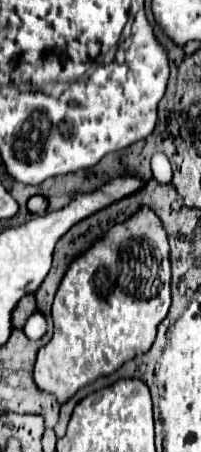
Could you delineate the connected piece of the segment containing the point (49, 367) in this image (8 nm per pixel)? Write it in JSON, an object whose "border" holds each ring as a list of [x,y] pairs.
{"border":[[[141,208],[127,222],[113,226],[87,252],[77,256],[53,302],[53,338],[37,352],[33,370],[35,386],[55,394],[59,404],[99,376],[109,376],[127,360],[143,356],[159,322],[171,304],[169,244],[161,220],[149,208]]]}

